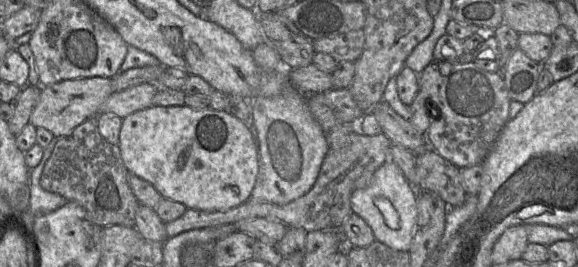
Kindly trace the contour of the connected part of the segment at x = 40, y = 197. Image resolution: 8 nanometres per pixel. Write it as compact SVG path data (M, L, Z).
M57 139L51 142L45 149L43 149L43 157L39 164L32 170L30 170L30 201L29 210L34 216L41 216L51 213L62 206L64 206L68 200L63 196L44 190L40 185L40 178L44 170L45 164L51 157L54 150Z

